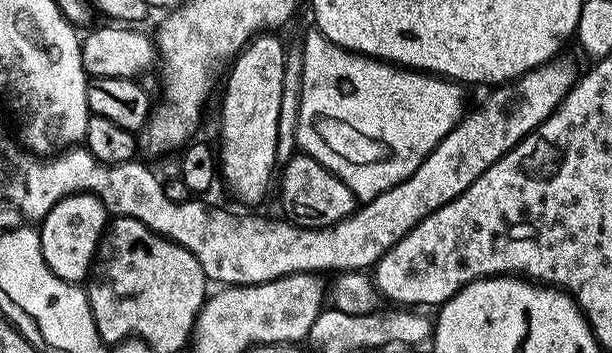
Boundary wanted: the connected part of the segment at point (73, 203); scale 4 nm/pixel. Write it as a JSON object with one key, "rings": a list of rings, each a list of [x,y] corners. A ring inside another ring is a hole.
{"rings":[[[77,192],[57,203],[39,224],[43,262],[47,262],[51,274],[72,284],[88,281],[89,269],[93,267],[93,258],[106,227],[105,207],[101,199],[90,192]]]}

